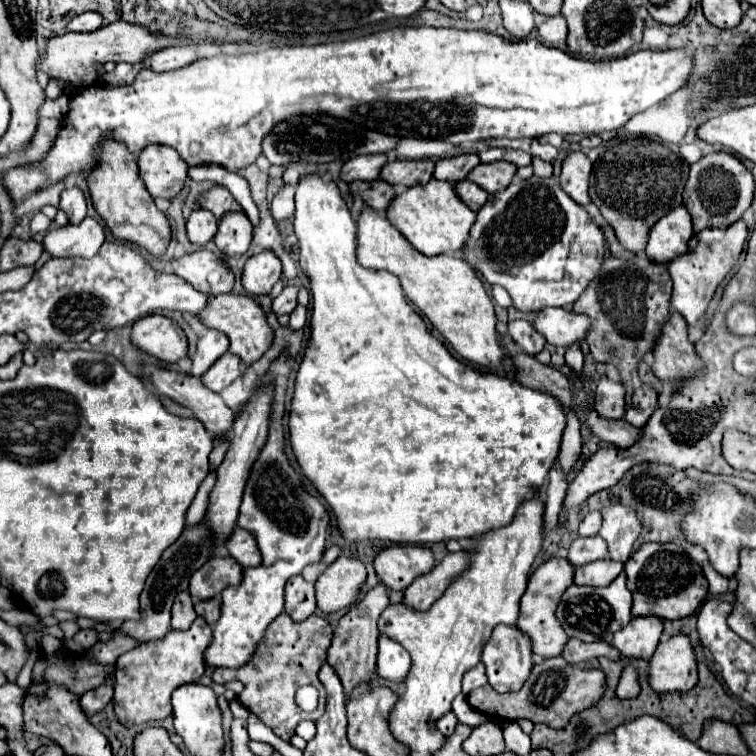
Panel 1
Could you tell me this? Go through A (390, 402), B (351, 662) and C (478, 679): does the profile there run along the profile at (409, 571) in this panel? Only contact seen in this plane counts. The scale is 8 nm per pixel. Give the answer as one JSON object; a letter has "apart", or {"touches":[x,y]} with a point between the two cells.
{"A":{"touches":[413,543]},"B":{"touches":[384,584]},"C":"apart"}

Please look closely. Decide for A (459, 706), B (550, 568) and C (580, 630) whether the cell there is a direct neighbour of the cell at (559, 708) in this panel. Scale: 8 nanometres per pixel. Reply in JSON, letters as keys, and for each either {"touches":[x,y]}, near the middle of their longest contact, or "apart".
{"A":{"touches":[474,707]},"B":{"touches":[553,657]},"C":"apart"}

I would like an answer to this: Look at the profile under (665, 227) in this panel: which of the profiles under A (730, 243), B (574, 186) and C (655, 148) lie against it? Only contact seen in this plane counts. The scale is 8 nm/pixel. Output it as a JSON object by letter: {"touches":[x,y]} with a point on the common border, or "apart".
{"A":{"touches":[682,254]},"B":"apart","C":{"touches":[657,222]}}

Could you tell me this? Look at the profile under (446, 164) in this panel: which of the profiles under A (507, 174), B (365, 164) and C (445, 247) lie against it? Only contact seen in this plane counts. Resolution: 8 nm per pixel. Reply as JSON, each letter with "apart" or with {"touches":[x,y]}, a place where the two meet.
{"A":{"touches":[471,169]},"B":"apart","C":{"touches":[443,180]}}

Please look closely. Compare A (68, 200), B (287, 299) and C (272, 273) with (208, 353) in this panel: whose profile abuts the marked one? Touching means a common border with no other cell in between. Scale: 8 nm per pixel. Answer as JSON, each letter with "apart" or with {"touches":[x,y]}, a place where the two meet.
{"A":"apart","B":"apart","C":"apart"}

